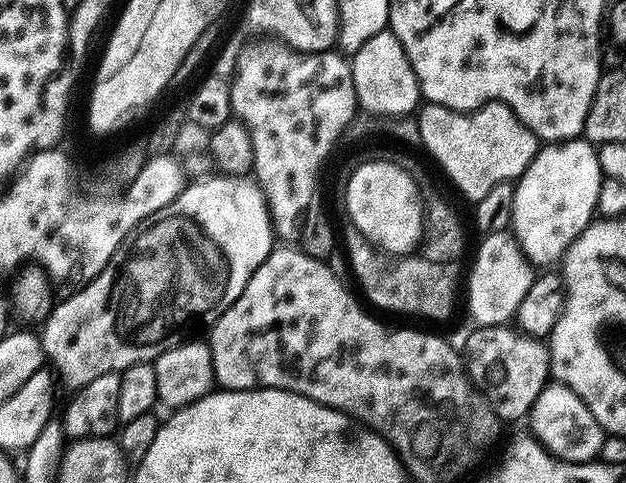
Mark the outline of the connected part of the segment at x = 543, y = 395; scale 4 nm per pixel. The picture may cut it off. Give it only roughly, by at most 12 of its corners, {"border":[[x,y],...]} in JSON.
{"border":[[566,385],[528,412],[536,444],[569,464],[595,461],[606,435]]}

